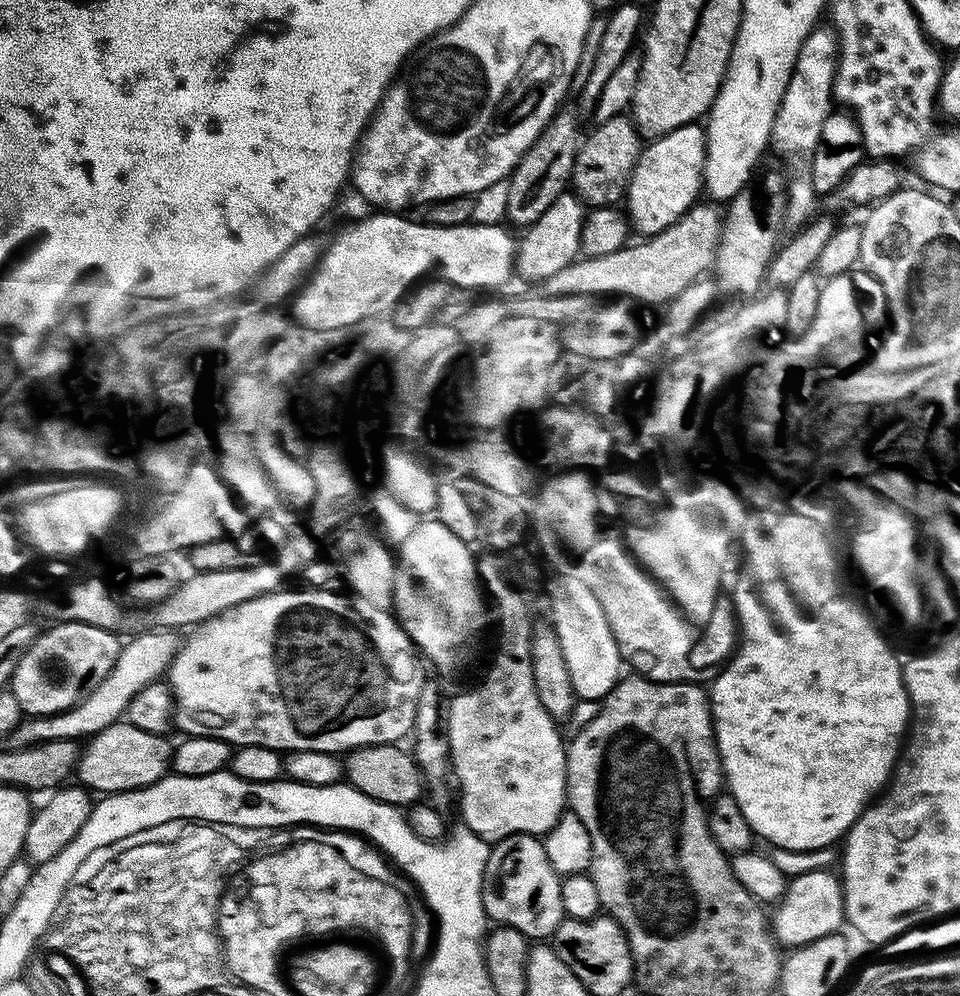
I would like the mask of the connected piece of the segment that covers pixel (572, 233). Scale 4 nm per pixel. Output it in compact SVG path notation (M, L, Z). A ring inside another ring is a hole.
M563 194L541 216L527 225L528 233L519 237L516 246L514 272L524 280L543 282L550 274L558 274L567 264L581 255L580 235L584 229L585 205L575 194Z

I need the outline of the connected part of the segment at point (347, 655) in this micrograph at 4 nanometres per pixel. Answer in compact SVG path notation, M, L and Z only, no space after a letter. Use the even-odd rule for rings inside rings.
M308 586L303 590L305 592L277 590L267 592L265 596L255 596L216 616L211 616L209 620L195 625L187 633L188 641L184 640L179 645L166 671L166 683L171 689L175 707L178 709L174 716L174 724L181 728L181 733L218 738L226 741L229 746L253 744L272 748L281 754L289 752L344 754L353 748L364 748L367 744L396 744L403 736L405 739L411 733L420 681L426 676L426 672L420 669L422 660L412 639L404 633L403 628L387 611L375 609L358 595L343 596L340 592L325 590L323 587Z

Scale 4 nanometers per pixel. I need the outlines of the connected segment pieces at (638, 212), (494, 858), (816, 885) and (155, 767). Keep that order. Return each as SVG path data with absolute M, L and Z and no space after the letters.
M699 123L687 124L665 136L657 136L643 149L632 172L626 197L626 215L631 227L647 238L666 230L680 219L702 192L704 159L708 153L708 134Z
M519 832L513 836L507 836L505 840L495 841L488 853L488 861L484 867L484 886L480 890L487 919L497 920L495 922L497 925L513 928L536 942L551 937L558 925L566 919L560 882L561 877L550 866L550 858L546 858L546 850L537 837Z
M813 870L801 876L791 877L787 881L784 895L773 908L776 908L770 912L773 937L777 945L788 950L808 944L808 936L813 936L816 940L823 936L835 936L841 931L840 927L845 927L846 924L844 889L837 873L835 876L832 872Z
M127 722L110 724L87 737L88 744L79 749L74 776L85 789L96 794L133 792L164 779L170 766L170 744L163 735L147 732Z

